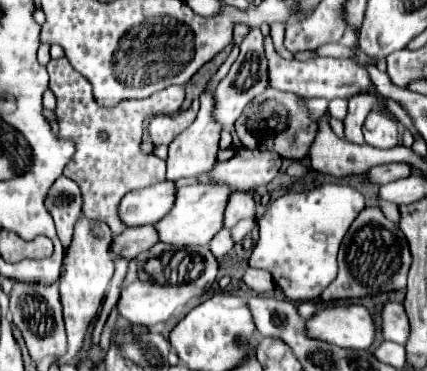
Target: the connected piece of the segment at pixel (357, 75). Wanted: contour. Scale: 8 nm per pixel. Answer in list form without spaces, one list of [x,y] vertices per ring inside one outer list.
[[[264,37],[264,51],[266,51],[266,59],[268,59],[268,87],[272,89],[280,89],[280,91],[292,91],[300,97],[324,97],[324,99],[348,99],[350,93],[358,93],[358,89],[374,89],[376,93],[376,87],[372,85],[370,77],[368,77],[368,71],[366,67],[350,61],[350,59],[334,59],[334,57],[312,57],[312,59],[306,59],[306,61],[296,61],[296,59],[282,59],[280,55],[276,55],[274,47],[272,47],[272,41],[270,37]]]

